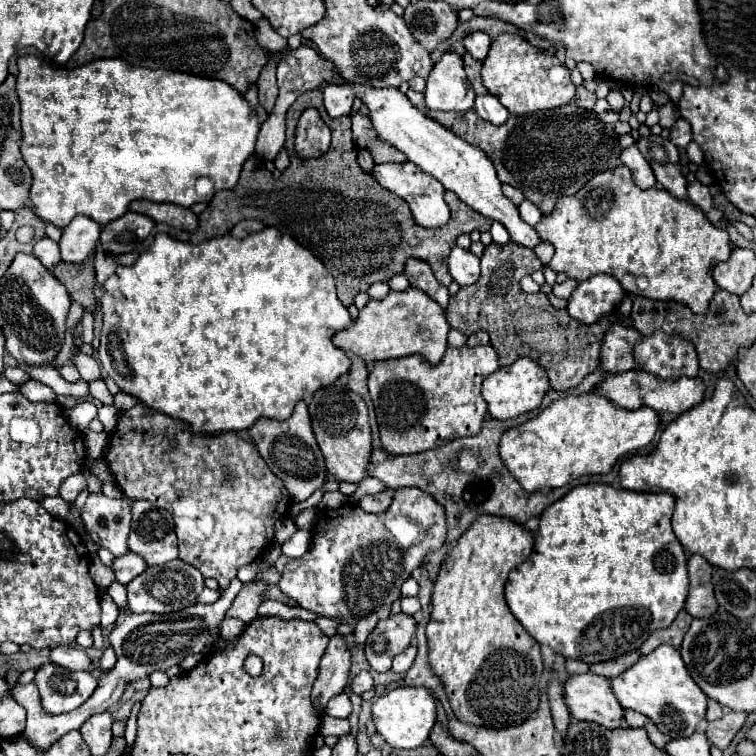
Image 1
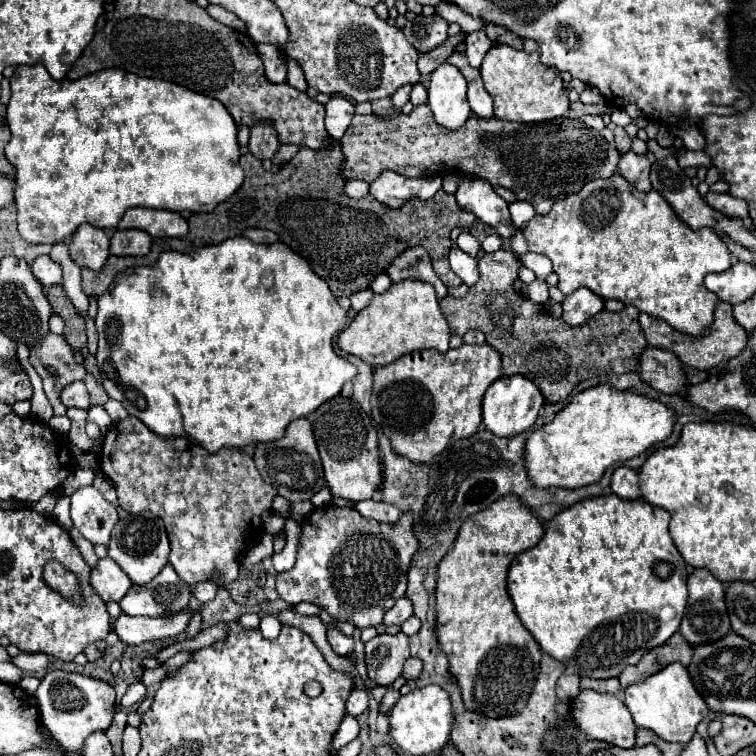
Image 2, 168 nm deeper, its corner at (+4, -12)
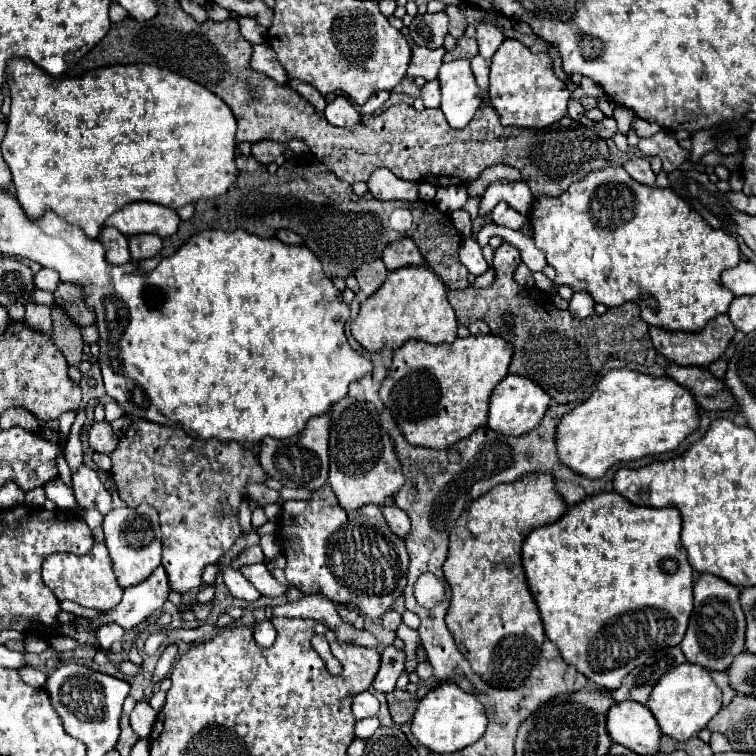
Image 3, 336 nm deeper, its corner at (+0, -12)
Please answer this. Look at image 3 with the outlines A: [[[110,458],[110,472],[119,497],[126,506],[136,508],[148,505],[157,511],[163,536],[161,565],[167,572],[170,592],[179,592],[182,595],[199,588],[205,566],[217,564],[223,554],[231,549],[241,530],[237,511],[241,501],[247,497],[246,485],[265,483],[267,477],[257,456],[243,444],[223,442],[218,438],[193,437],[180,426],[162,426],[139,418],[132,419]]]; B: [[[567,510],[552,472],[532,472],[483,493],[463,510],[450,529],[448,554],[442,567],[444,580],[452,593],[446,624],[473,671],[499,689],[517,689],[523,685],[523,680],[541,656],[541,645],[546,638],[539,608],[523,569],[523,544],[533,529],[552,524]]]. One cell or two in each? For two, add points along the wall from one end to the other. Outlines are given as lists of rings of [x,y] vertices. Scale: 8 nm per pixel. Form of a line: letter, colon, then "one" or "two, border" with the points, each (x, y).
A: one
B: one

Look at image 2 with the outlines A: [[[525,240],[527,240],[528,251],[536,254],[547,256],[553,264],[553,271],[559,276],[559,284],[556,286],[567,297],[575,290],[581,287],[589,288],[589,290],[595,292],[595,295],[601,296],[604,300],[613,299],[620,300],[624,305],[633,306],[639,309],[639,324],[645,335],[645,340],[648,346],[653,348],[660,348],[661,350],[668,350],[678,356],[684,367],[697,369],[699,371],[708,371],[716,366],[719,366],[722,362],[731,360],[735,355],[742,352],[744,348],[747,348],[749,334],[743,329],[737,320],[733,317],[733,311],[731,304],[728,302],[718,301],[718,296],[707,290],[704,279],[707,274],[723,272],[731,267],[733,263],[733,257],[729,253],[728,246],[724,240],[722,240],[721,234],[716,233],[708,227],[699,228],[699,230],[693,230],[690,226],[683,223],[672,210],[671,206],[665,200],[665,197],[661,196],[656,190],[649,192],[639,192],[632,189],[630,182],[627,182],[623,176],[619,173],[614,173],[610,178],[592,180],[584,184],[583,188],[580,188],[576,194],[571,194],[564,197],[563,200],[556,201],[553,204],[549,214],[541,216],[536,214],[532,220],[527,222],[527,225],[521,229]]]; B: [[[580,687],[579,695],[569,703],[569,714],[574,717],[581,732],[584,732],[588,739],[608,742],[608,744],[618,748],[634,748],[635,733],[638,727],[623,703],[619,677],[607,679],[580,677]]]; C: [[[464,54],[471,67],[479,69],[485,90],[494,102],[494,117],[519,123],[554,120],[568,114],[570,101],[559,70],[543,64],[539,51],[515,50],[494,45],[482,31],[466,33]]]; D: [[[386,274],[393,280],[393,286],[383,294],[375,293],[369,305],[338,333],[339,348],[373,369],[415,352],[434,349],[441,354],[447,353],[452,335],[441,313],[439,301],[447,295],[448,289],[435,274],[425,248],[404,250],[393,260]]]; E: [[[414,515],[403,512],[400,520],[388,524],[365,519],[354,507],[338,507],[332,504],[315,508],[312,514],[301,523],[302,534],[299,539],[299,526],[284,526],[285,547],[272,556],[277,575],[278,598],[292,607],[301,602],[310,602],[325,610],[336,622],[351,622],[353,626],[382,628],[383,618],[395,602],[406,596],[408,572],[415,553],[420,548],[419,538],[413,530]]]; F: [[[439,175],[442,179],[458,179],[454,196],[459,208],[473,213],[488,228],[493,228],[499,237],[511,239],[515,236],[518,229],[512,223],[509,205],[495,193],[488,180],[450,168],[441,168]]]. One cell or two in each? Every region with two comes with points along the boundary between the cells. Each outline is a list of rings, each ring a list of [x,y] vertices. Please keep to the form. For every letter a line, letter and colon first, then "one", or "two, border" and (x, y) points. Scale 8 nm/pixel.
A: two, border (718, 301), (713, 310), (711, 323), (699, 335), (680, 331), (646, 312), (640, 313)
B: two, border (581, 691), (587, 688), (595, 689), (599, 692), (620, 694)
C: two, border (494, 45), (486, 52), (478, 68)
D: two, border (394, 283), (404, 279), (416, 279), (426, 282), (433, 288), (438, 301)
E: two, border (299, 539), (294, 564), (288, 570), (279, 573)
F: one

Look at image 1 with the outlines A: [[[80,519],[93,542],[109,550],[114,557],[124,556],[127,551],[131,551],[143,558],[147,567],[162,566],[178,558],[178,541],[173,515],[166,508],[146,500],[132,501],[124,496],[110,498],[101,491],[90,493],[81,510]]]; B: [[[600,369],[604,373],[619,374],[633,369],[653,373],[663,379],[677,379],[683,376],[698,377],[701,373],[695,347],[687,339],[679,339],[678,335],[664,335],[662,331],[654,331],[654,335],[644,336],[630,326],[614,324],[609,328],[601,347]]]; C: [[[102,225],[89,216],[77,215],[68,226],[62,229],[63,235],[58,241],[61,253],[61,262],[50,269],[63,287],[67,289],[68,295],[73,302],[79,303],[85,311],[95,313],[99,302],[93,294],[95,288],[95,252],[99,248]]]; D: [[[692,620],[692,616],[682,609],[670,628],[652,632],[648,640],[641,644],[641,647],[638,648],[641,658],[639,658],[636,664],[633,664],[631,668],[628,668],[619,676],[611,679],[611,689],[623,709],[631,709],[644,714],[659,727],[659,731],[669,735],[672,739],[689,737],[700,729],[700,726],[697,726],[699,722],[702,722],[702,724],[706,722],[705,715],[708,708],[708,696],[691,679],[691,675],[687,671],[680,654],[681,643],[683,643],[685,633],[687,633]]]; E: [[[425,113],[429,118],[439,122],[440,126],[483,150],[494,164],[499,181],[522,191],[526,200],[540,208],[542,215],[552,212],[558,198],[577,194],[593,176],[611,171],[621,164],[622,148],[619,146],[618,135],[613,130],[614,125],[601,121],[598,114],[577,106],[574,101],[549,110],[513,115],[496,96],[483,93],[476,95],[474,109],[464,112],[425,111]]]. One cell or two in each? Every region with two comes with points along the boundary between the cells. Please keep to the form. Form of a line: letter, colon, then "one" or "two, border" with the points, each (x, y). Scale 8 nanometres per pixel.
A: two, border (132, 501), (130, 507), (130, 529), (126, 540), (128, 550)
B: two, border (644, 336), (634, 346), (633, 350), (638, 368)
C: two, border (94, 252), (79, 262), (62, 261)
D: two, border (679, 649), (669, 643), (663, 643), (646, 655), (641, 656)
E: two, border (474, 108), (479, 116), (495, 124), (502, 123), (510, 114)

